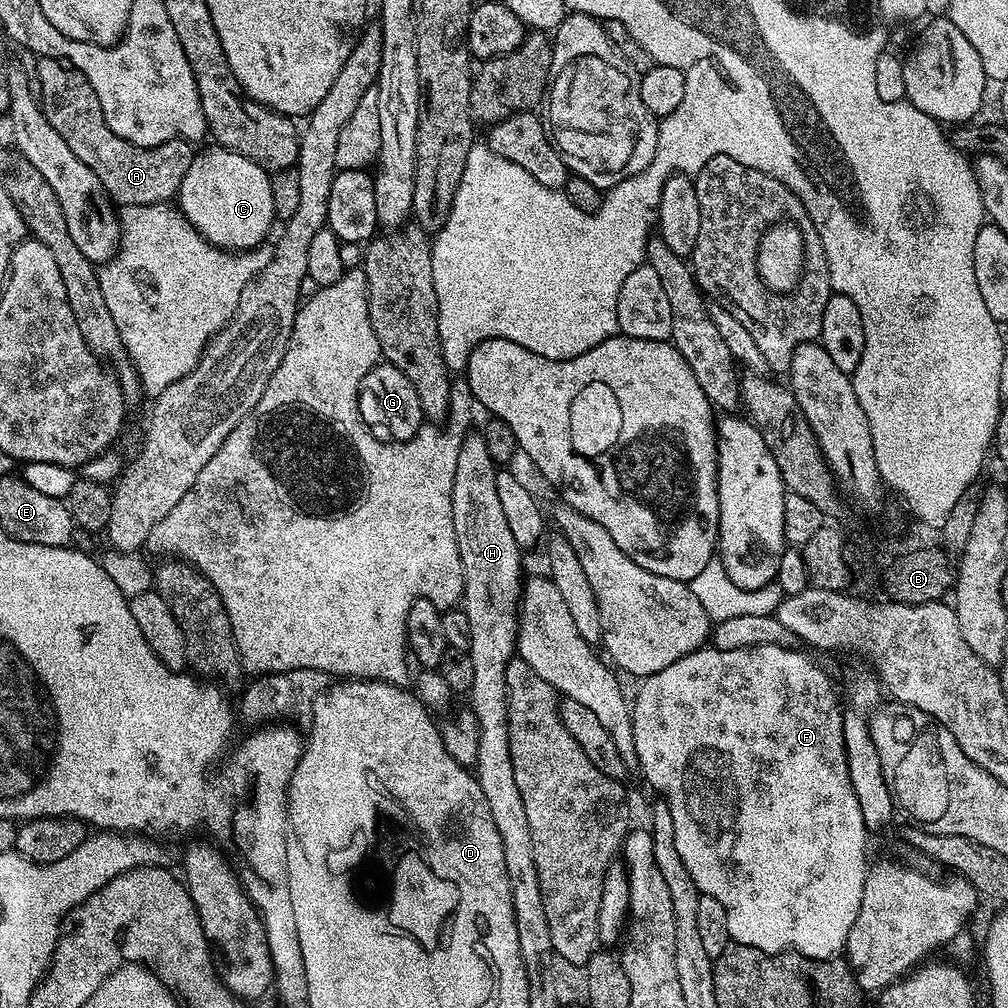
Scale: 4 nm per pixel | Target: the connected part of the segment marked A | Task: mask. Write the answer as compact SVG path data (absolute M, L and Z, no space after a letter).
M49 56L39 57L36 65L38 83L41 84L39 101L44 110L44 117L50 122L50 126L54 126L54 130L58 130L58 134L62 134L66 146L70 146L70 150L74 150L74 154L78 154L78 158L82 158L82 162L86 162L86 166L90 166L90 170L98 174L102 186L108 191L108 197L113 202L120 206L162 204L171 201L179 193L182 178L186 178L186 170L190 170L190 162L194 155L193 145L189 141L177 138L170 142L162 142L153 148L134 146L118 138L118 134L114 134L114 130L106 126L100 103L94 94L94 86L90 86L88 79L78 69L69 66L63 59L55 60Z

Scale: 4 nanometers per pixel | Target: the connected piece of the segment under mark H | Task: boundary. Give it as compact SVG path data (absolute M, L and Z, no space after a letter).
M469 431L459 447L458 461L455 466L455 482L452 487L451 512L454 514L454 530L458 542L459 557L462 558L464 576L464 620L466 638L470 640L468 653L474 667L474 682L468 693L472 714L478 726L476 742L476 768L474 775L486 798L492 818L504 804L512 804L512 808L525 808L518 786L514 782L514 768L510 757L509 746L509 708L508 691L506 690L505 670L516 654L517 630L519 628L519 609L523 597L524 577L522 578L522 550L514 541L514 534L507 525L506 514L503 513L502 502L499 501L497 490L497 463L490 457L484 435L481 431Z

